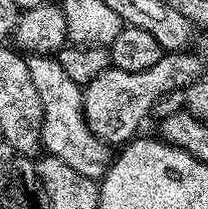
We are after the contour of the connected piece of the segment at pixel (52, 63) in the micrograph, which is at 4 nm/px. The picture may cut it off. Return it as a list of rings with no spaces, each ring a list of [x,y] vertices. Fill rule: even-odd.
[[[32,54],[27,58],[27,67],[33,86],[37,88],[37,96],[41,96],[43,105],[42,149],[48,154],[65,160],[65,164],[81,172],[81,176],[102,179],[107,172],[107,167],[113,161],[113,150],[87,126],[83,115],[83,86],[69,80],[65,68],[61,68],[58,57]]]

